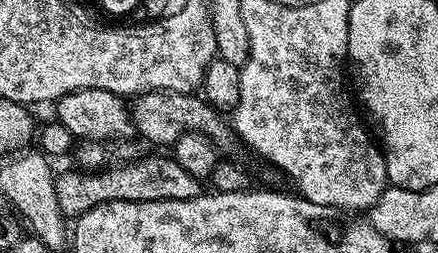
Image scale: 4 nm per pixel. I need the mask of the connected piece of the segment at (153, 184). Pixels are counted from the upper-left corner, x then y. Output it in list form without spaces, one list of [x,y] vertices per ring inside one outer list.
[[[173,156],[139,158],[136,162],[125,163],[124,166],[110,166],[98,172],[88,172],[86,169],[67,170],[56,177],[55,187],[64,218],[68,220],[79,218],[85,212],[89,212],[89,208],[102,202],[193,200],[205,190],[204,183],[198,178],[189,176],[189,172],[185,172],[185,168],[181,168],[181,164],[177,164]]]

